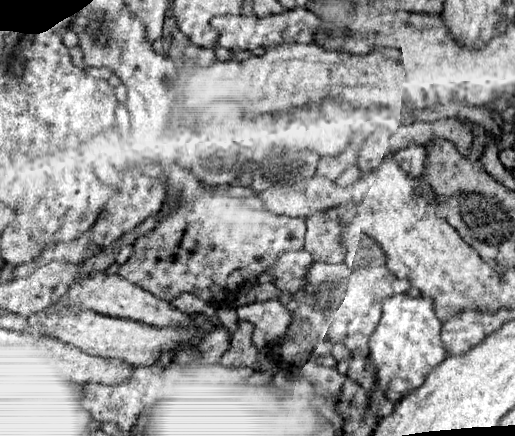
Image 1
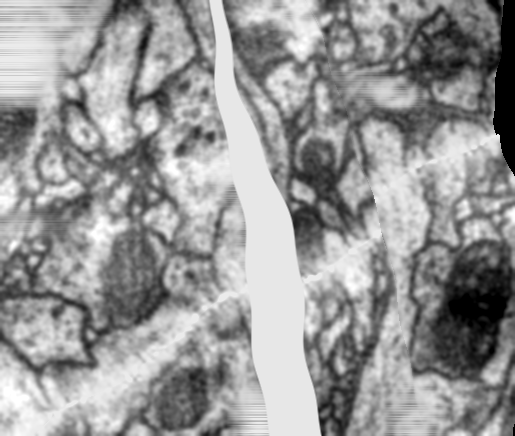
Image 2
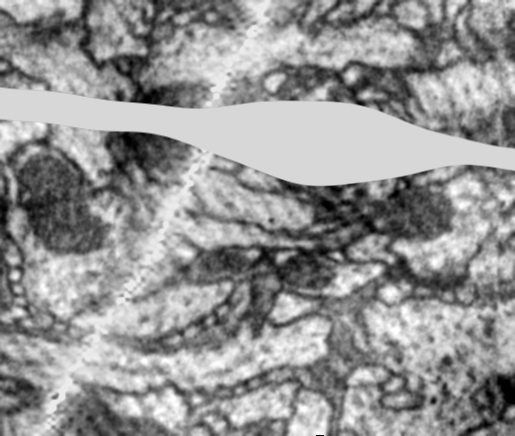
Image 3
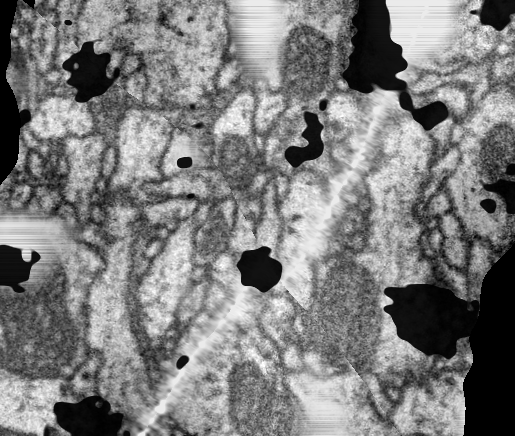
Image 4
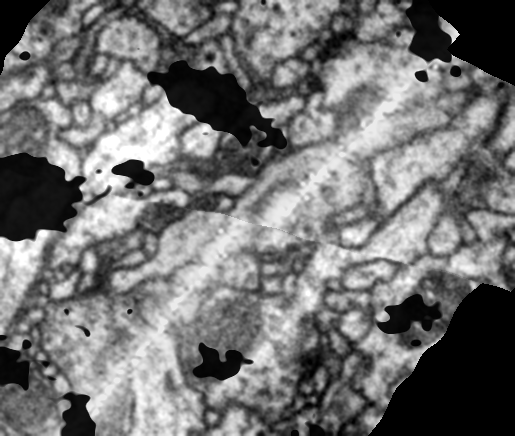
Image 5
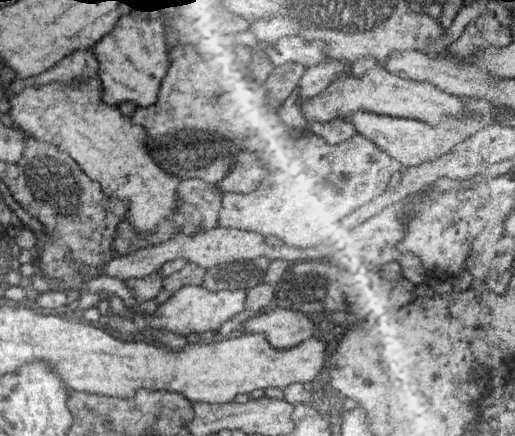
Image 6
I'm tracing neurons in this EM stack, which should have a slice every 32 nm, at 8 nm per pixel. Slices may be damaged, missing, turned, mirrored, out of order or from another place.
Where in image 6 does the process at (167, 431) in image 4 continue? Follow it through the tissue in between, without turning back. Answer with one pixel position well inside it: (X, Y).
(18, 294)

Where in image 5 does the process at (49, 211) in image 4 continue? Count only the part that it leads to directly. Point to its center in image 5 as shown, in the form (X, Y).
(68, 92)

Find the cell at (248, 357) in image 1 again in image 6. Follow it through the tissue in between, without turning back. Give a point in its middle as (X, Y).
(283, 81)

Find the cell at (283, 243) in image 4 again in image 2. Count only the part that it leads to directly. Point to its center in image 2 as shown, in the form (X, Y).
(195, 150)

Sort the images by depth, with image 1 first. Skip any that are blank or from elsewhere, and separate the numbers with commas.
1, 6, 2, 5, 3, 4

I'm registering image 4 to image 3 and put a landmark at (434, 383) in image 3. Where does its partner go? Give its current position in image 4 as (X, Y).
(145, 22)

